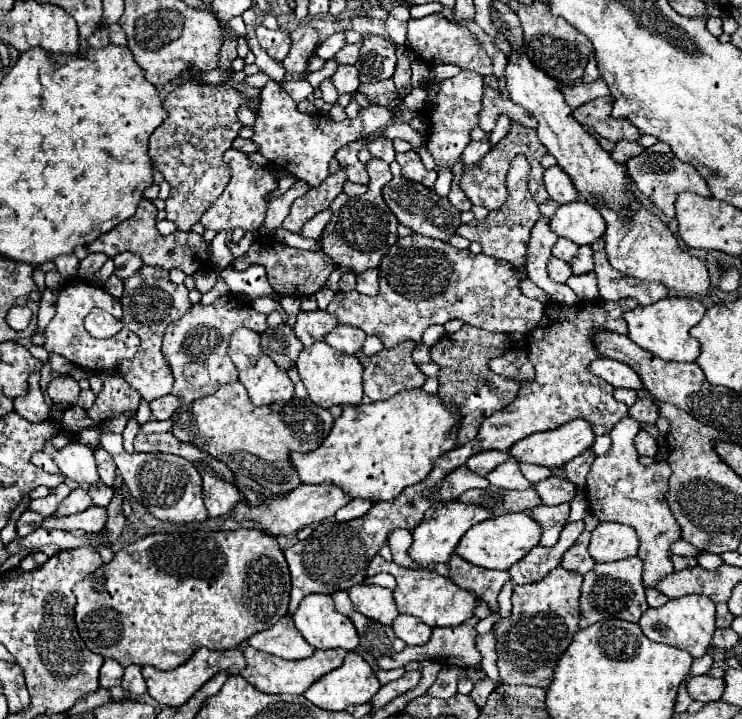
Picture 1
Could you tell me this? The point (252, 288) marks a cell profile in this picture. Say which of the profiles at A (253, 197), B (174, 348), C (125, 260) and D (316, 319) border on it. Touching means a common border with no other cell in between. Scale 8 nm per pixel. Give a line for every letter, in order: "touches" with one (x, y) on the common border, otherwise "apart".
A: apart
B: touches (236, 294)
C: apart
D: apart

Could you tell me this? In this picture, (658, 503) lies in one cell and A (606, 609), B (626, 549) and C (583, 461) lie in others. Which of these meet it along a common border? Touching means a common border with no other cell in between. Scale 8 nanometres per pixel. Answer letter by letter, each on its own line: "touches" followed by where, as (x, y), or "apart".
A: touches (642, 570)
B: touches (630, 527)
C: touches (587, 474)

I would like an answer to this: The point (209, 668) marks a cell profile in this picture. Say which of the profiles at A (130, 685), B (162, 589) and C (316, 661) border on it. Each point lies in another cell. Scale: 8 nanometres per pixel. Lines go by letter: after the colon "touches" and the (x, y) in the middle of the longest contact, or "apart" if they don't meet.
A: touches (144, 679)
B: touches (189, 657)
C: touches (244, 659)

